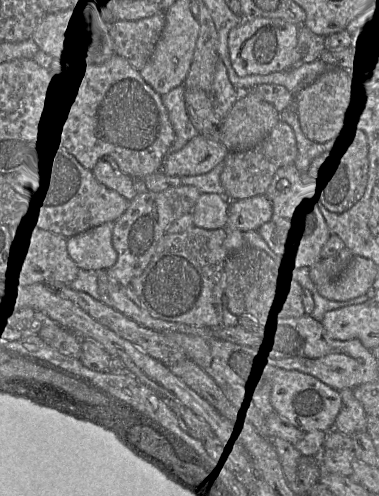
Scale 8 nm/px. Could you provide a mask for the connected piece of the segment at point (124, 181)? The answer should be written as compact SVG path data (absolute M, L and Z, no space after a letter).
M104 156L98 160L92 173L100 183L129 201L138 193L133 186L134 179L123 173L111 156Z

